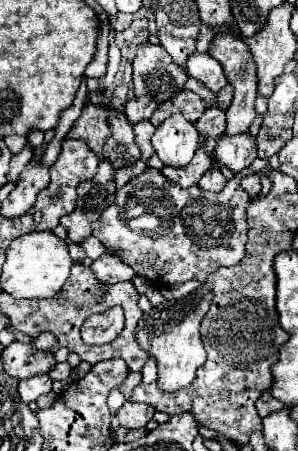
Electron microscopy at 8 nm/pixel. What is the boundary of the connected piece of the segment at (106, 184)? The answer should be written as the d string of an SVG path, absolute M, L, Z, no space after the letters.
M99 163L99 169L97 169L95 177L91 181L85 181L85 183L81 183L77 187L79 199L77 199L75 211L69 213L69 215L65 215L65 217L61 217L61 225L67 229L67 237L73 243L83 243L91 235L91 231L93 231L91 223L97 221L101 217L101 211L107 209L113 203L113 199L115 199L115 181L113 181L113 177L115 177L115 173L109 167L109 163Z

